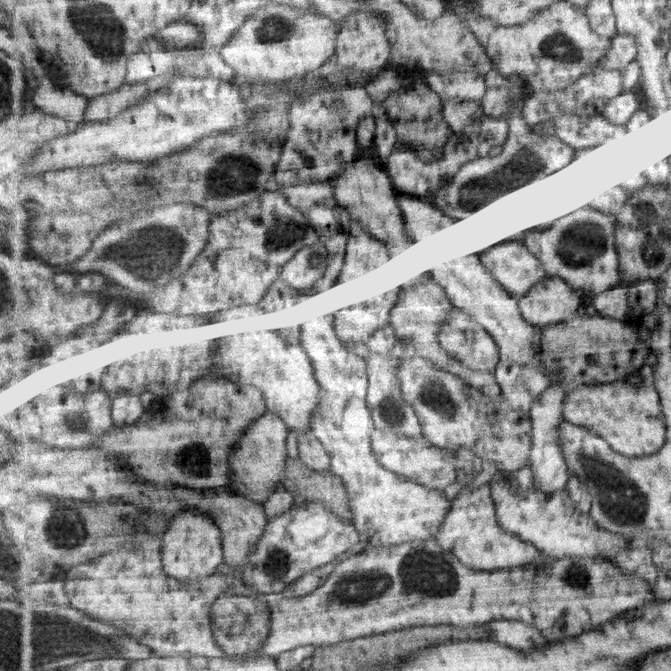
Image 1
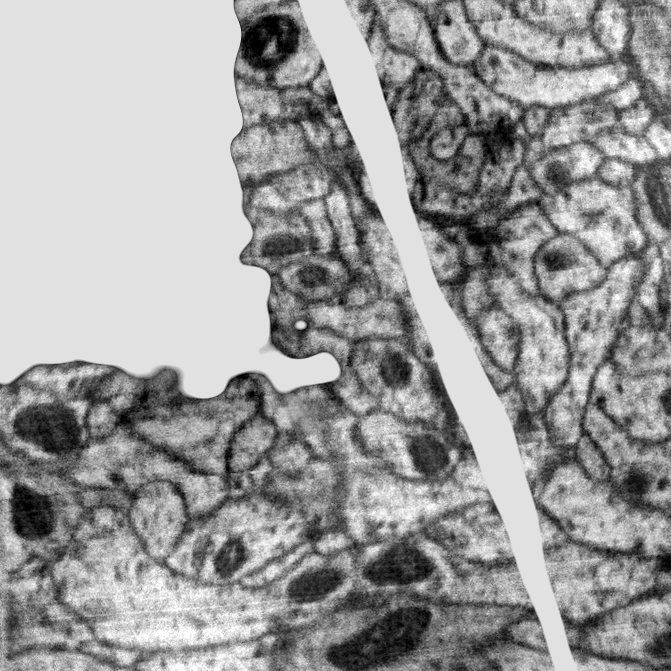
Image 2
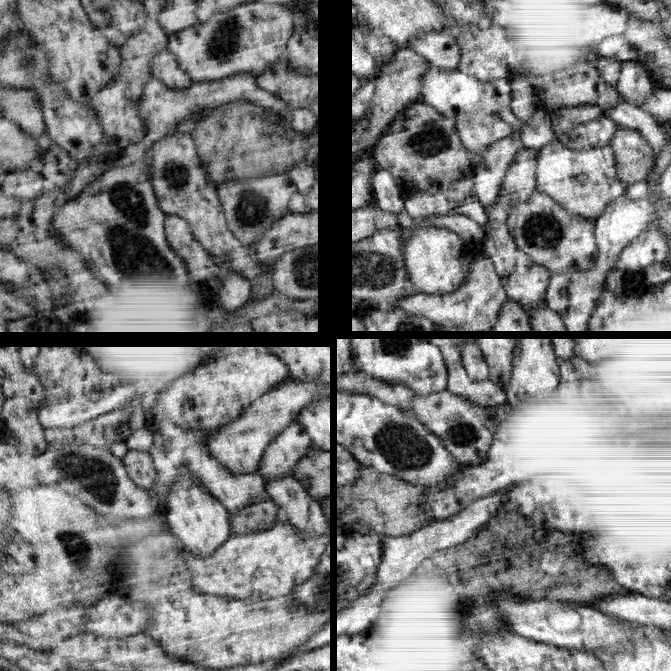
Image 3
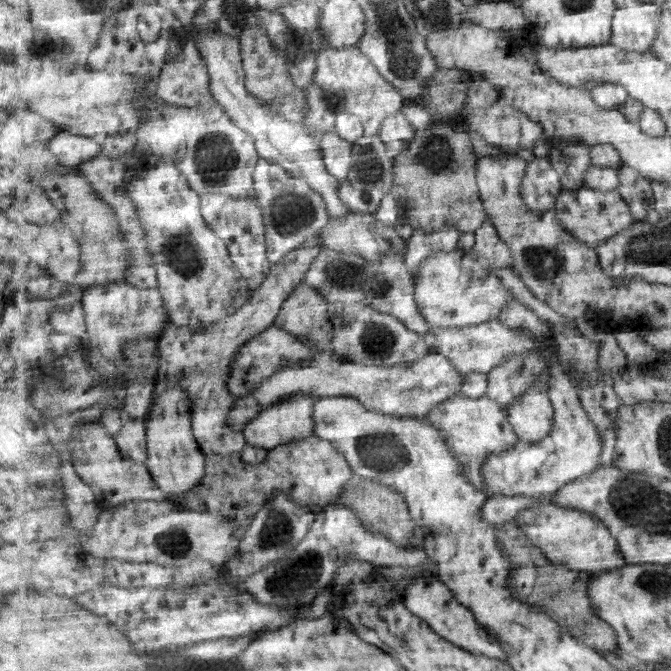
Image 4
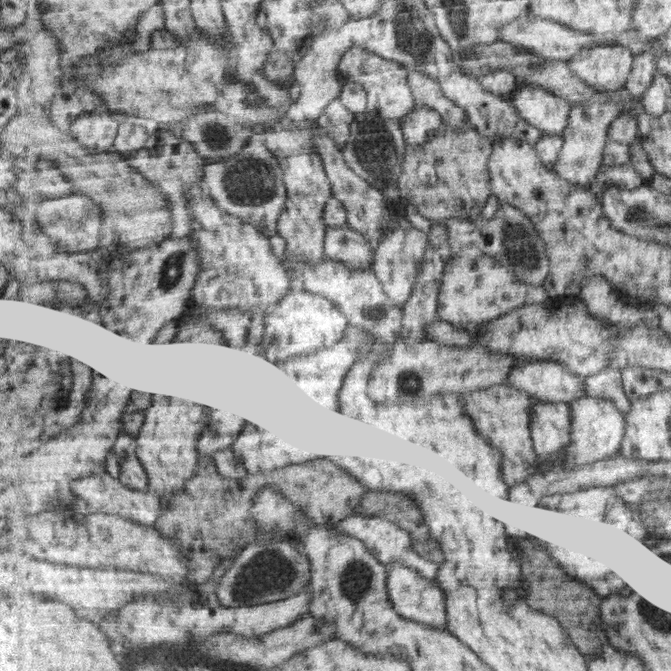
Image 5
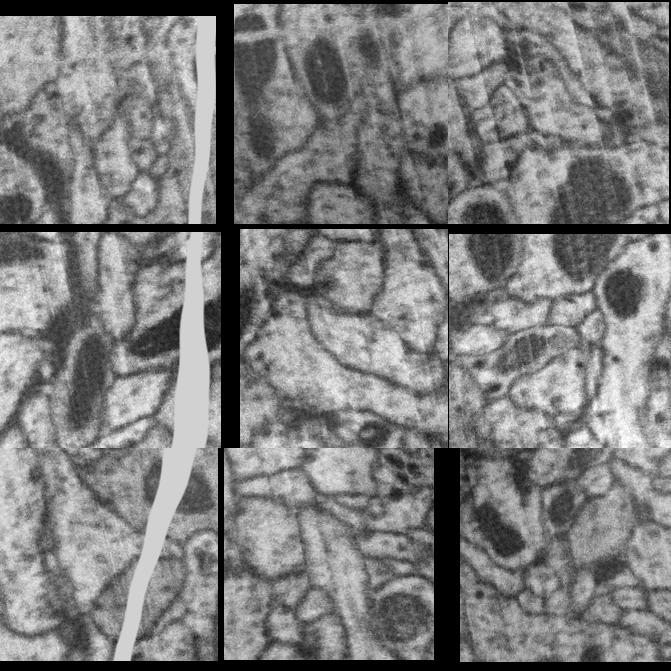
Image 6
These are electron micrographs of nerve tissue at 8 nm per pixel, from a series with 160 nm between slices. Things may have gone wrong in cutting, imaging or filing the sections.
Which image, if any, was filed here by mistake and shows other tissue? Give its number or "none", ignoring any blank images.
none

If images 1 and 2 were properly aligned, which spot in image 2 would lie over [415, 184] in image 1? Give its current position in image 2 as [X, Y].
[434, 190]

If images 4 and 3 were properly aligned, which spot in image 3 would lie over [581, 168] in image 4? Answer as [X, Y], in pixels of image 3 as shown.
[569, 128]

